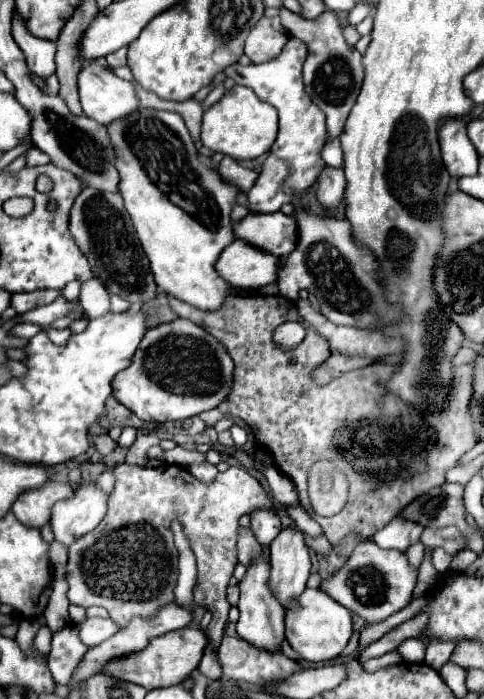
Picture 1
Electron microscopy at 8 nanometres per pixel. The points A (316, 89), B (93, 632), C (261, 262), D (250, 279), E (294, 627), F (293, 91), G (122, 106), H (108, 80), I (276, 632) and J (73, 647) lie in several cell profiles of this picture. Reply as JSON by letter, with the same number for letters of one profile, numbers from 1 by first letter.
{"A":1,"B":2,"C":3,"D":3,"E":4,"F":5,"G":6,"H":6,"I":7,"J":8}

